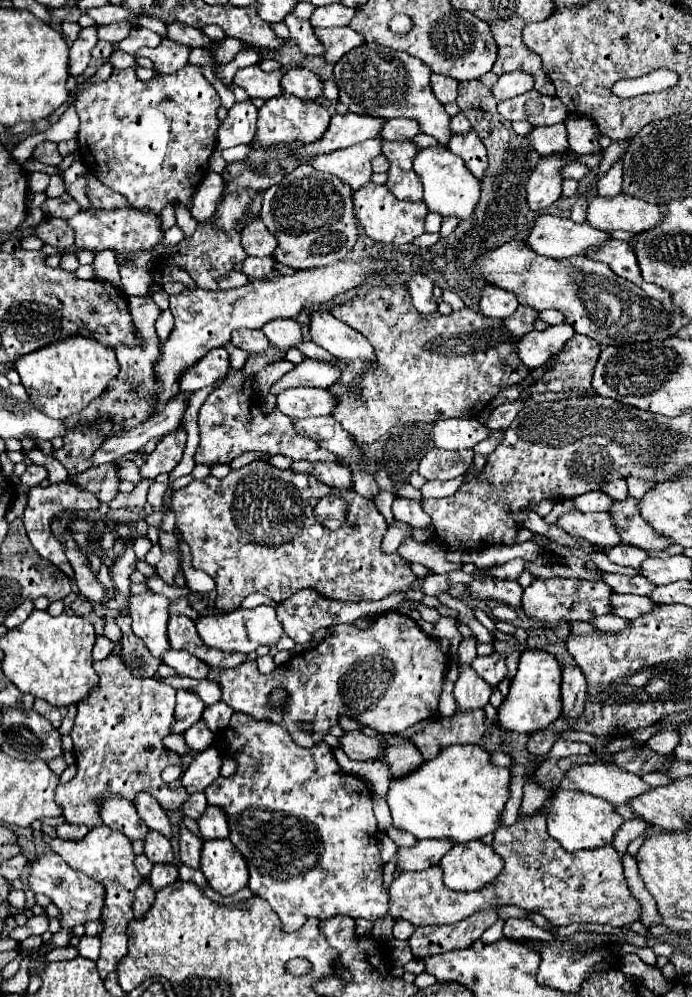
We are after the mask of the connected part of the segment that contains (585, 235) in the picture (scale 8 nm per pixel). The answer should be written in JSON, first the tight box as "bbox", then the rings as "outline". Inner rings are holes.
{"bbox":[528,215,610,259],"outline":[[[540,215],[540,225],[532,227],[528,243],[540,255],[566,259],[584,255],[588,247],[600,247],[606,239],[610,237],[590,227],[588,221],[574,223],[572,219],[562,219],[558,215]]]}

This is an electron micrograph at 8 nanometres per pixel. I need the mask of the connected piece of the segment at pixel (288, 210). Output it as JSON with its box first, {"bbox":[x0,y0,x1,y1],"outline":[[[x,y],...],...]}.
{"bbox":[260,165,358,269],"outline":[[[312,165],[296,167],[282,183],[264,193],[260,219],[278,241],[274,259],[294,269],[314,269],[342,261],[358,241],[350,185],[336,175],[316,171]]]}

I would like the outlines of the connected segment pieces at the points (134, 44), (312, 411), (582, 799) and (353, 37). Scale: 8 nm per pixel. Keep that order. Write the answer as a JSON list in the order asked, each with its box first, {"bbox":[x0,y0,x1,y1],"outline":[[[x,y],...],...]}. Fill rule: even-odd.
[{"bbox":[118,27,162,53],"outline":[[[132,27],[130,35],[118,43],[120,51],[126,51],[126,53],[134,53],[138,51],[140,47],[158,47],[162,41],[162,37],[150,29],[144,29],[144,27]]]},{"bbox":[276,389,334,419],"outline":[[[286,389],[276,397],[276,409],[290,419],[330,415],[334,409],[334,397],[326,389]]]},{"bbox":[542,789,624,851],"outline":[[[556,789],[550,799],[544,803],[542,813],[548,821],[550,837],[558,839],[566,851],[580,851],[580,849],[596,849],[612,843],[616,829],[624,823],[624,819],[614,811],[614,805],[606,799],[588,795],[584,791],[566,791]]]},{"bbox":[314,27,362,63],"outline":[[[330,27],[330,29],[314,29],[318,41],[324,45],[322,59],[326,63],[336,63],[344,53],[362,45],[362,35],[356,35],[350,27]]]}]

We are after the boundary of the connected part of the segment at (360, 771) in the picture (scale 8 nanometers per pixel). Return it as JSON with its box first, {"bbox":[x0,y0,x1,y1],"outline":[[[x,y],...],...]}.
{"bbox":[334,749,390,797],"outline":[[[334,749],[334,755],[336,755],[338,765],[346,773],[352,773],[352,775],[360,777],[362,781],[366,781],[374,795],[386,797],[390,773],[388,773],[388,765],[382,759],[380,761],[378,759],[376,761],[352,761],[352,759],[346,757],[346,753],[342,749]]]}

